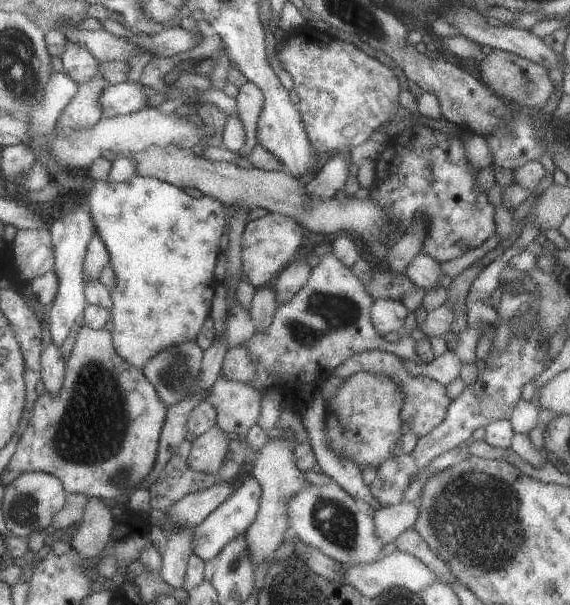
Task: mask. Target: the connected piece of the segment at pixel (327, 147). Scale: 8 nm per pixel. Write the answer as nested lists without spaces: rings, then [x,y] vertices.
[[[303,25],[292,28],[284,33],[284,38],[286,45],[276,55],[295,83],[294,89],[299,97],[296,107],[300,112],[308,141],[317,153],[318,159],[326,151],[349,149],[361,144],[373,137],[374,131],[376,132],[382,123],[394,118],[400,106],[400,84],[394,69],[368,56],[362,49],[358,49],[356,44],[320,31],[319,26]]]

